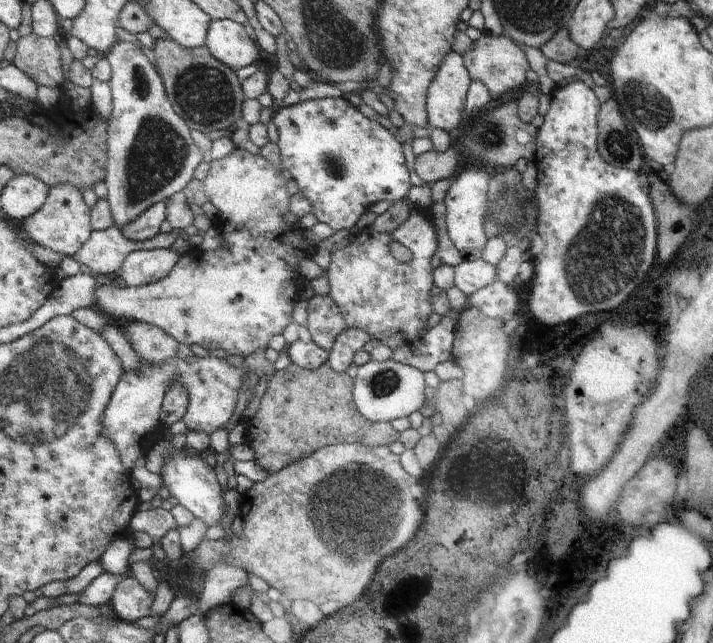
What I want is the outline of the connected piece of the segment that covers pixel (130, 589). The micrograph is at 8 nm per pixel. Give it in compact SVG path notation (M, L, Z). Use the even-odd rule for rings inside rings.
M130 573L120 579L111 600L114 615L127 622L153 614L154 594L151 594L137 578Z

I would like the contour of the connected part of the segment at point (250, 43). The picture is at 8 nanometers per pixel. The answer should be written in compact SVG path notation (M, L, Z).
M231 19L212 21L206 46L209 52L232 69L245 68L259 60L259 48L241 23Z

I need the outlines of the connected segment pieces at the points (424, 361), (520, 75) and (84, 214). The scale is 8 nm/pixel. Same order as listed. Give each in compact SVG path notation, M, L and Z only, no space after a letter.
M443 317L421 340L403 343L394 350L393 360L409 365L424 373L433 372L439 364L453 361L453 347L458 320Z
M483 32L475 40L475 48L467 50L463 56L471 78L475 82L483 82L489 88L493 99L505 94L507 90L519 88L519 86L523 86L527 82L527 70L529 67L527 56L509 36L493 36L489 32Z
M69 182L57 184L57 186L50 187L49 198L45 206L33 216L19 222L18 227L31 243L39 244L43 248L65 256L74 257L93 234L92 209L85 204L83 194L76 186Z

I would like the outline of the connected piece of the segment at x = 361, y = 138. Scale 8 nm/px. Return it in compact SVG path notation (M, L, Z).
M325 97L320 99L309 99L307 101L299 101L299 103L291 106L285 106L275 114L273 114L274 124L278 130L279 146L281 149L281 160L283 161L284 169L288 170L292 175L292 178L296 181L299 191L305 194L305 198L309 198L309 202L313 204L313 214L319 222L328 224L336 230L351 230L355 228L360 221L360 218L365 213L370 211L373 205L385 200L402 200L407 199L407 192L411 190L411 176L409 176L409 170L407 170L407 164L405 164L405 154L403 154L403 146L401 142L395 140L394 134L387 128L384 128L379 122L367 118L357 106L353 106L351 102L348 102L342 97Z

